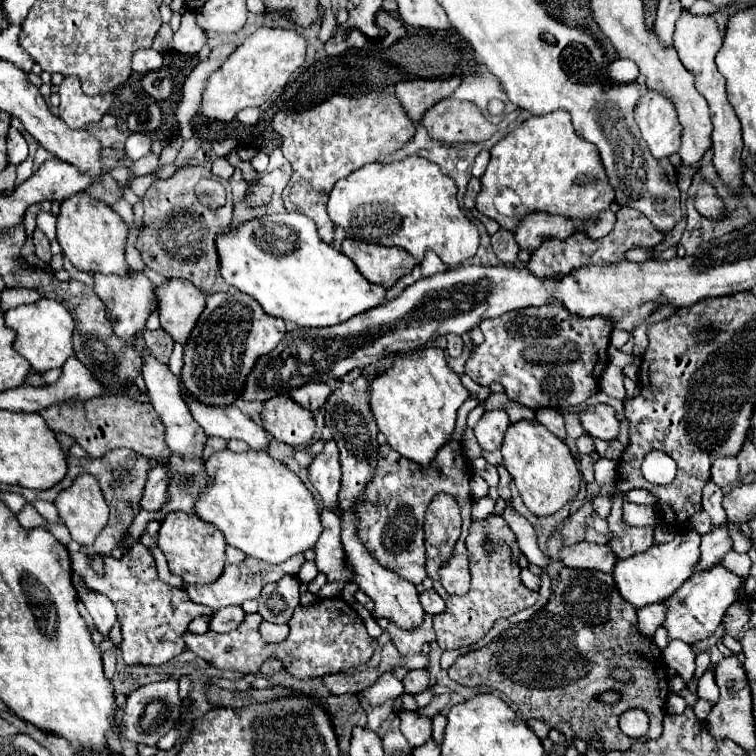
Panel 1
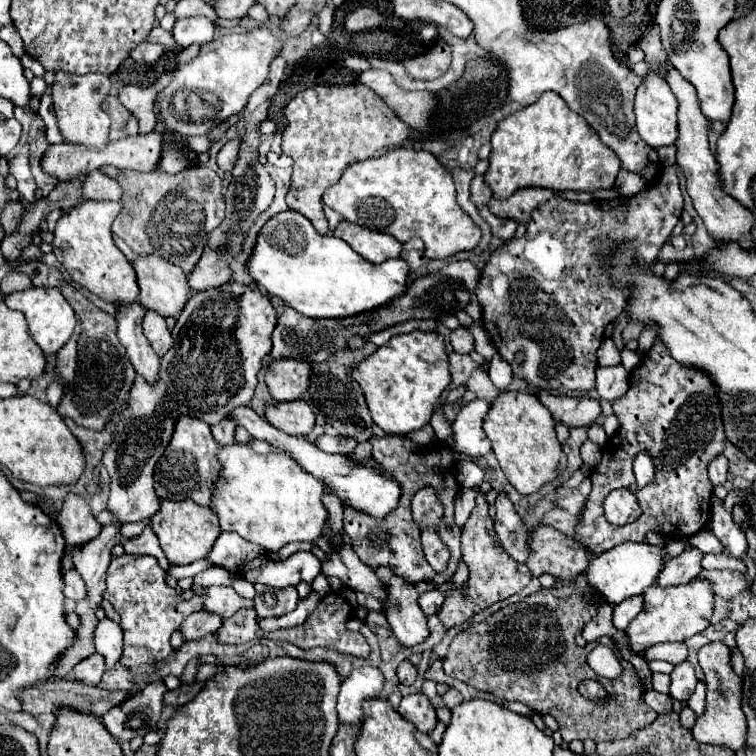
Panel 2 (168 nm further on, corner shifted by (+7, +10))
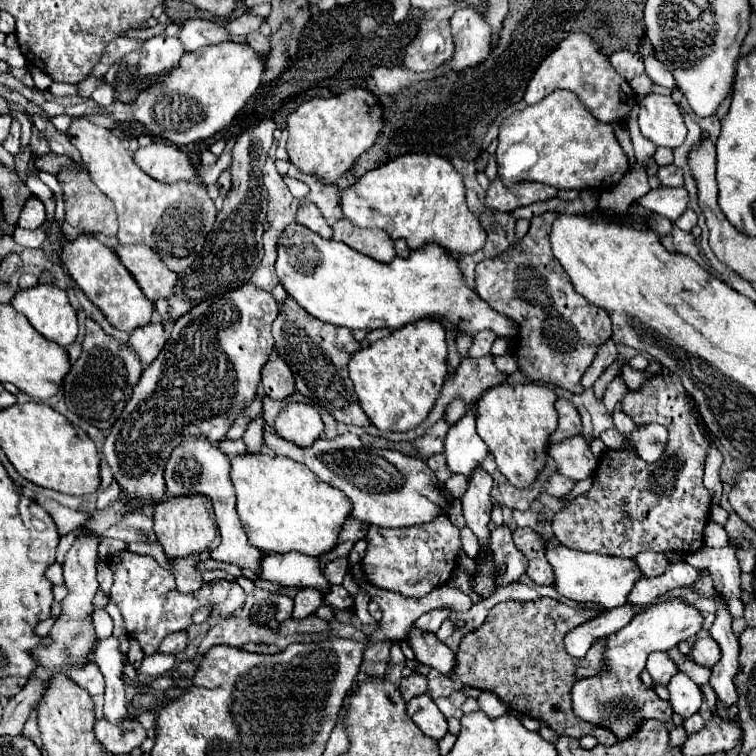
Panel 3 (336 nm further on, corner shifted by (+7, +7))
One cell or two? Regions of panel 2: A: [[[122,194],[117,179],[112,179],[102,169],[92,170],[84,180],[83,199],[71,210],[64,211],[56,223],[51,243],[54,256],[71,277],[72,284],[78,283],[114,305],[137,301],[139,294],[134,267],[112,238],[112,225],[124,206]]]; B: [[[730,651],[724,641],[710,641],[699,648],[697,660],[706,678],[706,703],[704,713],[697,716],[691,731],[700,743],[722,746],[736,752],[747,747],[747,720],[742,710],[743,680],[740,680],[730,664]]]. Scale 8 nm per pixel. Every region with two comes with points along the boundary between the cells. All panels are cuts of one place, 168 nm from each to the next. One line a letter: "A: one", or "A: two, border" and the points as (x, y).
A: two, border (83, 199), (102, 199), (120, 199)
B: one

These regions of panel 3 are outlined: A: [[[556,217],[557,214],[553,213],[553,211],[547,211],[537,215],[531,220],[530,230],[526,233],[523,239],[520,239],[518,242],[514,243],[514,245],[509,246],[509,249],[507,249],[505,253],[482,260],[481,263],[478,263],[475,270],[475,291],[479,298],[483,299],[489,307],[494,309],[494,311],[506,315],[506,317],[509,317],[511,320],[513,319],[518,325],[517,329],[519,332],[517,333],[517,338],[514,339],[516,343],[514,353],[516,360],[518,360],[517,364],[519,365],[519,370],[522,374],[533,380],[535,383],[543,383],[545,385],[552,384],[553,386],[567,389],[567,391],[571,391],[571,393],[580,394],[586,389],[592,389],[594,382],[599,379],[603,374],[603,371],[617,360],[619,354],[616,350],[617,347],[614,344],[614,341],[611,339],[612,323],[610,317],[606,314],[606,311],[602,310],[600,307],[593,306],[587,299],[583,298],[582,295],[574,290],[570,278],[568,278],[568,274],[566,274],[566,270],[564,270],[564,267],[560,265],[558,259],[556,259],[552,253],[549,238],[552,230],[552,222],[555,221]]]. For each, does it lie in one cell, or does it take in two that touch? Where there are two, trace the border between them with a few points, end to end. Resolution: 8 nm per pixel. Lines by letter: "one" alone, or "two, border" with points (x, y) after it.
A: two, border (610, 338), (597, 349), (592, 361), (581, 376), (580, 384), (585, 389)

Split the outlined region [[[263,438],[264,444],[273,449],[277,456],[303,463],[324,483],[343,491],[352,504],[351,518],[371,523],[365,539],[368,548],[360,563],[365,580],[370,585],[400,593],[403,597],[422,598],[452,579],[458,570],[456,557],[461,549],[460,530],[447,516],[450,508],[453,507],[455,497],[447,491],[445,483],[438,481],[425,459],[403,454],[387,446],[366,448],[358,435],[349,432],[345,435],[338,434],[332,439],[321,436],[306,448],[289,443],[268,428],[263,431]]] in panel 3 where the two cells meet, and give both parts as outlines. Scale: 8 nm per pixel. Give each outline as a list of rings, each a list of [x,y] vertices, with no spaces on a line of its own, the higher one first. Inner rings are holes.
[[[268,428],[263,431],[263,438],[264,444],[273,449],[277,456],[303,463],[324,483],[343,491],[343,494],[350,498],[352,504],[351,518],[371,523],[371,526],[399,528],[431,523],[441,514],[448,514],[450,508],[453,507],[452,503],[454,503],[455,497],[447,491],[445,483],[438,481],[436,474],[428,467],[425,459],[403,454],[399,450],[393,450],[387,446],[366,448],[361,438],[354,433],[338,434],[332,439],[321,436],[306,448],[289,443]]]
[[[441,514],[434,521],[399,528],[385,528],[370,526],[367,531],[367,551],[361,564],[365,580],[387,591],[400,593],[403,597],[422,598],[430,594],[433,589],[445,585],[452,579],[457,569],[457,558],[461,549],[460,530],[455,527],[447,514]]]

